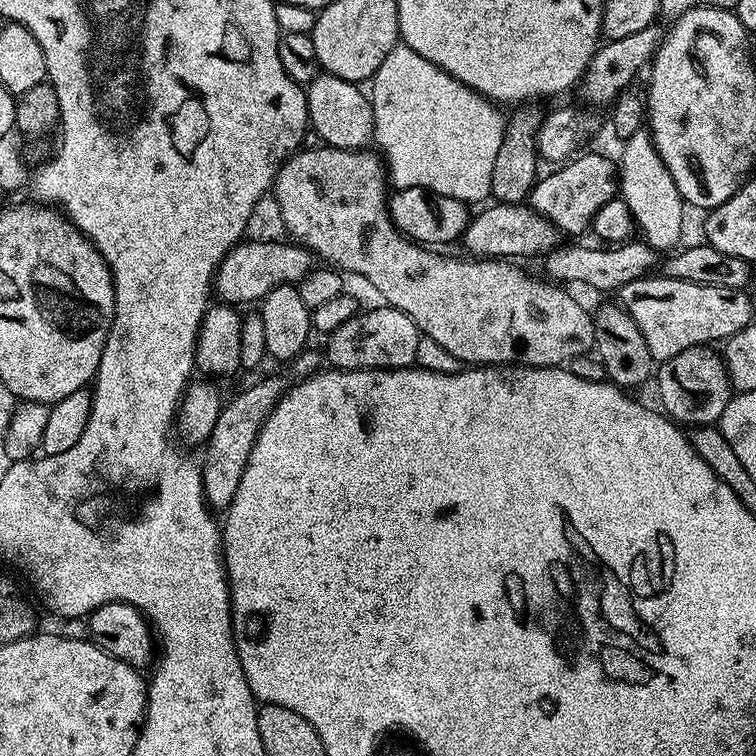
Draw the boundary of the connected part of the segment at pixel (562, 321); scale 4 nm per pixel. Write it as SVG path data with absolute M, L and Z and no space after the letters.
M308 148L294 153L294 155L281 164L276 183L274 185L274 196L276 192L276 208L280 211L280 220L284 223L284 228L289 232L291 239L299 244L301 248L308 249L313 257L320 256L325 265L331 266L341 273L349 274L353 272L356 276L365 276L372 283L372 288L381 296L383 303L390 308L402 310L405 316L409 316L420 329L421 333L434 342L439 342L441 346L446 346L454 358L458 358L464 366L511 366L514 364L524 364L528 368L559 368L571 365L571 360L576 360L579 356L591 353L596 346L596 322L591 311L587 312L574 297L571 296L567 287L553 282L539 275L531 276L528 272L523 272L520 268L515 268L515 263L504 258L464 258L468 260L455 260L452 256L439 256L439 251L425 246L419 242L413 242L407 236L401 234L390 215L390 181L386 175L386 164L375 151L357 150L354 148Z

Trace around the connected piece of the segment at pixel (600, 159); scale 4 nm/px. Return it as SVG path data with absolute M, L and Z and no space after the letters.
M588 152L585 156L577 155L567 161L563 166L552 170L549 176L541 175L536 184L532 187L530 206L537 214L544 216L555 228L559 228L561 233L576 236L579 232L588 232L593 218L606 206L606 202L617 199L618 196L618 168L604 156L599 156L596 152Z

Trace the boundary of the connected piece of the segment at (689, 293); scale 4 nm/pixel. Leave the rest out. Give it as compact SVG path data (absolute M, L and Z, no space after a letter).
M649 274L642 280L635 280L619 288L618 304L619 307L627 310L630 318L634 318L634 322L638 322L638 330L642 330L642 338L646 338L646 346L650 346L653 361L663 362L682 354L682 350L712 346L717 342L723 342L728 337L738 334L738 330L753 323L752 300L747 296L748 294L744 290L726 289L716 285L700 285L698 282L679 280L661 274Z

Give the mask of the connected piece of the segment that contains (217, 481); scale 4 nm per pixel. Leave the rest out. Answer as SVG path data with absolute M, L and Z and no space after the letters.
M268 376L257 384L240 392L232 401L225 403L218 414L218 422L214 422L214 430L203 445L204 460L200 464L204 499L213 510L226 510L232 504L234 494L238 490L238 482L242 482L242 470L250 458L250 450L266 422L266 418L274 410L277 402L284 397L290 380L284 376Z

